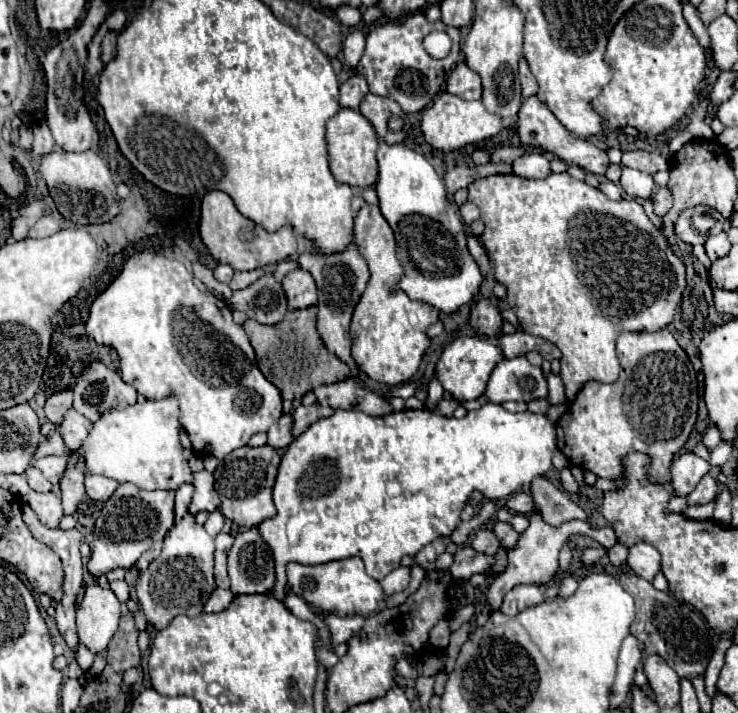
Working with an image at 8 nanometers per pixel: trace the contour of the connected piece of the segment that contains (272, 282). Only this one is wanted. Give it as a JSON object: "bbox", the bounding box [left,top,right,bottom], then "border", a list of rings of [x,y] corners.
{"bbox":[229,274,287,324],"border":[[[265,274],[245,290],[233,292],[229,308],[245,312],[259,324],[277,324],[287,312],[287,298],[275,276]]]}

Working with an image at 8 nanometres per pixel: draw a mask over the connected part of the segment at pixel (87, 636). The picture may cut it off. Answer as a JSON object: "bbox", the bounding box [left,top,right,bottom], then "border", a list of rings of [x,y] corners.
{"bbox":[77,586,121,654],"border":[[[87,586],[85,596],[77,608],[77,634],[93,654],[103,652],[117,632],[121,618],[119,608],[121,602],[109,586]]]}

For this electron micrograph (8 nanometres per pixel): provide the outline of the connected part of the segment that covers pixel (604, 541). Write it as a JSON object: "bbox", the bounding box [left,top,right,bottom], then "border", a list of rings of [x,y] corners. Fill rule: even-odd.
{"bbox":[487,512,617,612],"border":[[[533,512],[531,514],[531,524],[521,534],[521,538],[517,542],[517,548],[515,550],[509,550],[509,566],[507,566],[507,570],[501,576],[497,576],[495,582],[489,586],[487,602],[489,602],[491,610],[497,612],[501,608],[501,602],[503,602],[505,592],[509,592],[517,584],[547,584],[547,582],[551,582],[557,576],[557,572],[559,572],[559,566],[557,566],[559,550],[561,550],[563,542],[567,542],[567,538],[571,534],[589,536],[598,541],[602,546],[605,546],[606,549],[611,548],[617,542],[617,537],[612,526],[594,529],[587,522],[573,520],[573,522],[565,522],[561,526],[553,528],[553,526],[545,524],[537,512]]]}

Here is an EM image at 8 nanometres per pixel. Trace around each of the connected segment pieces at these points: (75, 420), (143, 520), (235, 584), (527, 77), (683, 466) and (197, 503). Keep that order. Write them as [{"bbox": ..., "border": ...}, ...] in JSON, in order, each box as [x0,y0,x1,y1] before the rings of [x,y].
[{"bbox":[57,408,91,450],"border":[[[71,408],[71,410],[63,416],[61,424],[57,426],[57,432],[61,434],[65,446],[67,446],[69,450],[75,450],[75,448],[79,448],[81,442],[85,440],[89,428],[91,428],[91,422],[89,422],[85,416],[77,414],[77,412]]]},{"bbox":[87,484,175,576],"border":[[[119,484],[113,496],[103,504],[101,516],[97,518],[97,524],[93,530],[95,534],[93,554],[87,564],[89,572],[93,576],[101,576],[113,568],[131,568],[141,558],[141,554],[151,546],[153,540],[163,540],[165,534],[173,528],[175,524],[173,506],[175,506],[173,492],[165,492],[165,490],[145,492],[133,484]]]},{"bbox":[229,528,275,594],"border":[[[257,528],[243,530],[235,536],[229,550],[229,578],[231,592],[261,594],[275,586],[273,554]]]},{"bbox":[519,58,537,96],"border":[[[525,58],[519,60],[519,80],[521,80],[521,88],[523,88],[523,96],[533,96],[537,94],[537,80],[529,70],[529,64]]]},{"bbox":[671,452,709,496],"border":[[[693,452],[679,454],[671,464],[671,486],[677,496],[687,496],[699,480],[709,472],[707,460],[701,460]]]},{"bbox":[189,470,219,512],"border":[[[201,470],[195,474],[195,494],[193,494],[193,502],[189,506],[191,512],[201,512],[201,510],[207,510],[207,512],[213,512],[217,510],[217,504],[219,504],[219,496],[215,496],[215,486],[213,486],[215,478],[211,472],[207,470]]]}]

